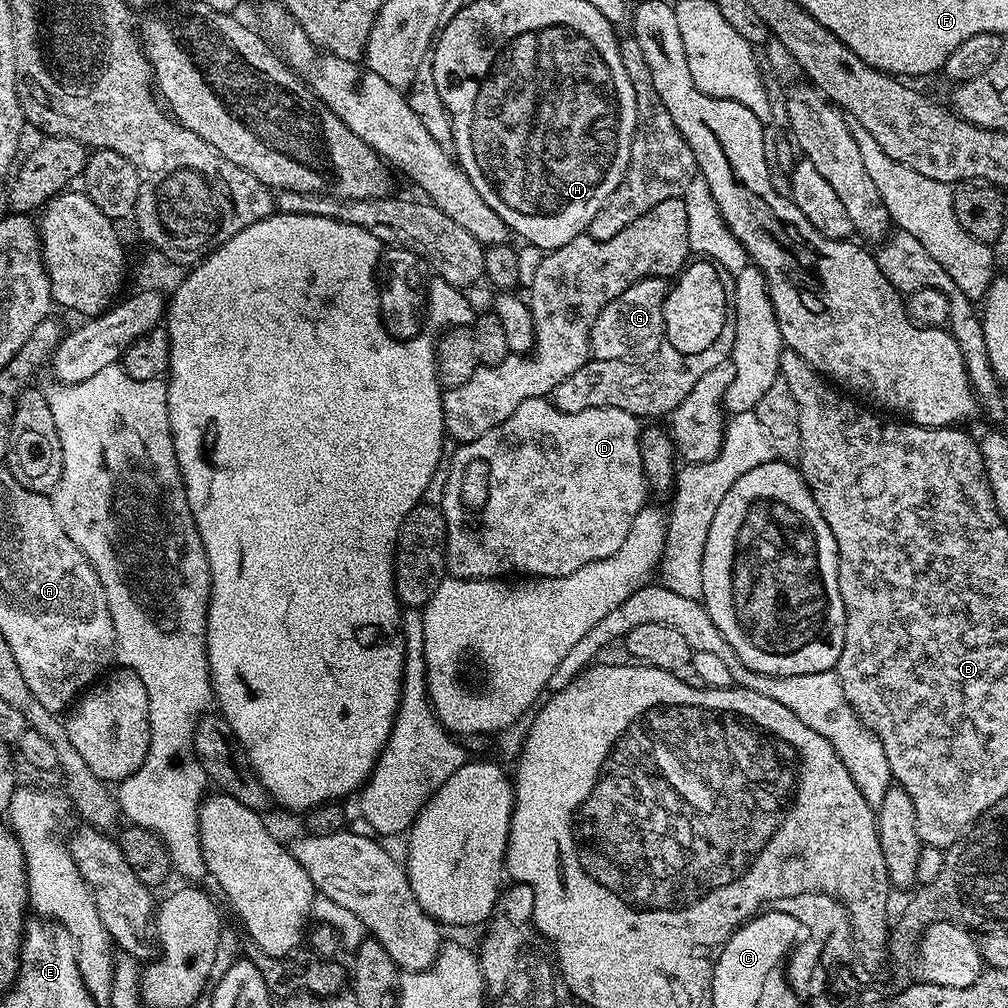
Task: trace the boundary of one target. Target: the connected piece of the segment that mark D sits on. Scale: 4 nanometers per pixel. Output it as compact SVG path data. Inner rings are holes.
M539 396L530 398L506 418L506 422L494 425L482 438L474 438L469 444L460 444L453 454L452 461L446 464L444 496L440 499L442 509L448 523L448 545L444 547L444 560L448 564L448 572L463 580L490 580L507 577L507 572L525 572L528 578L546 576L569 576L574 570L582 570L595 560L606 558L626 542L626 534L630 534L630 522L634 522L634 514L638 514L646 505L650 496L648 480L644 476L642 466L642 450L640 449L640 433L642 424L637 417L626 410L617 408L587 408L577 412L558 410L551 399Z

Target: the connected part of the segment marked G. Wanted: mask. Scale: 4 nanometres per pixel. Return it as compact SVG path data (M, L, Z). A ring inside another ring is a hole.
M651 276L630 285L598 314L590 330L588 347L597 360L627 360L640 362L655 357L665 343L664 303L668 297L669 281L662 276Z

